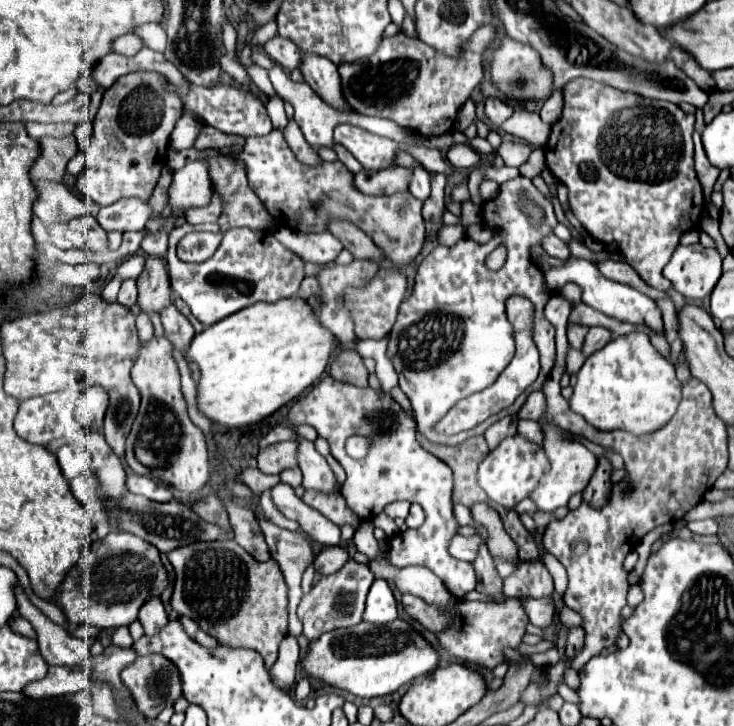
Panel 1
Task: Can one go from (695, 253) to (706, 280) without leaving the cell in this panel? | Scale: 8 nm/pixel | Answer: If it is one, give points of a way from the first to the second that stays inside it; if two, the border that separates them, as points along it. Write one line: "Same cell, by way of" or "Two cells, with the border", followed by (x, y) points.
Same cell, by way of (705, 266)

